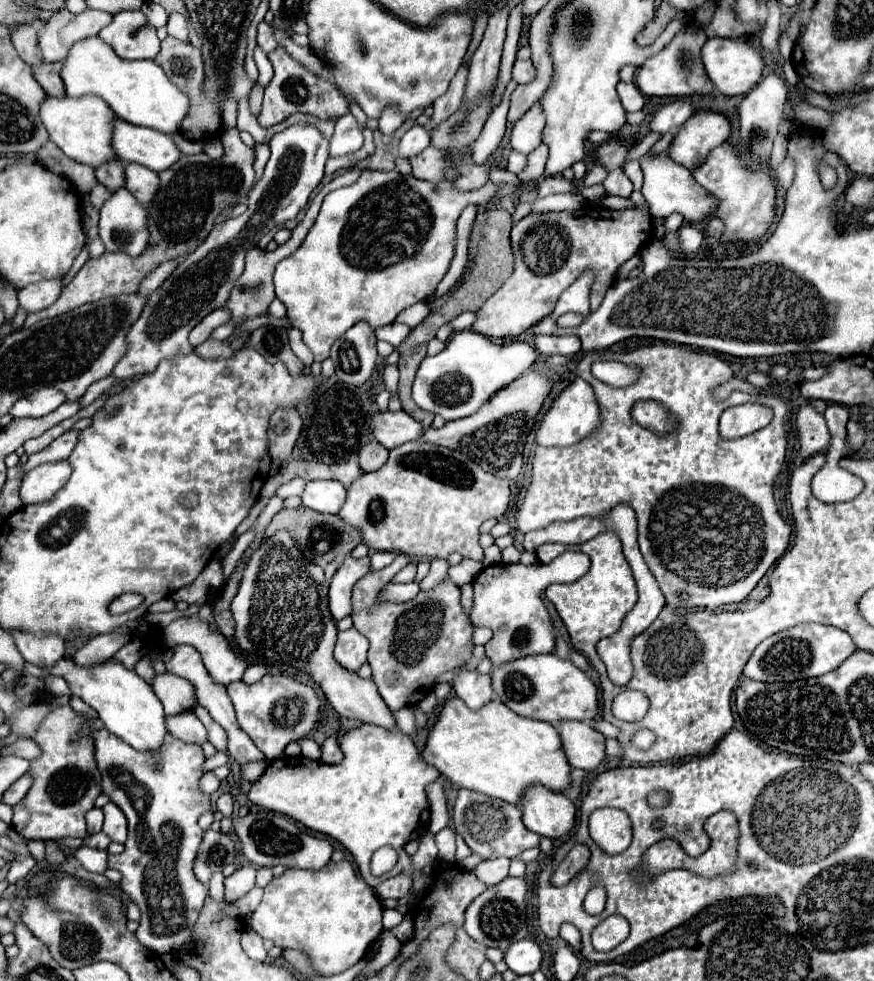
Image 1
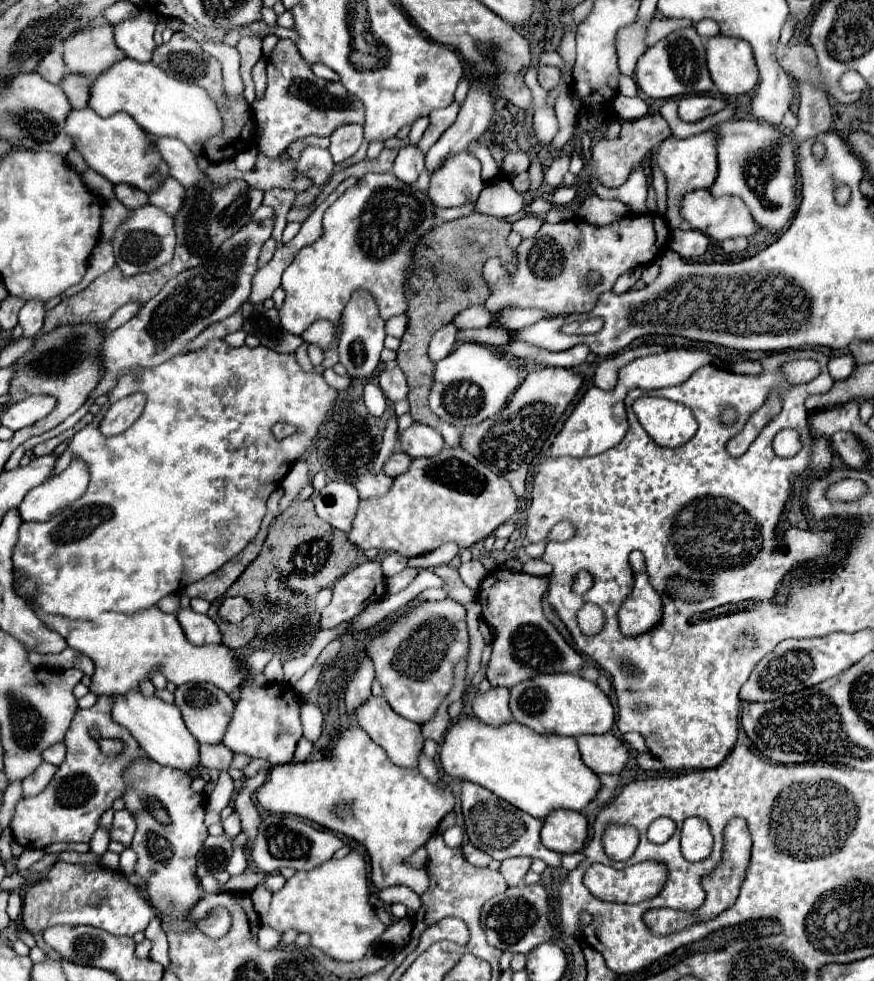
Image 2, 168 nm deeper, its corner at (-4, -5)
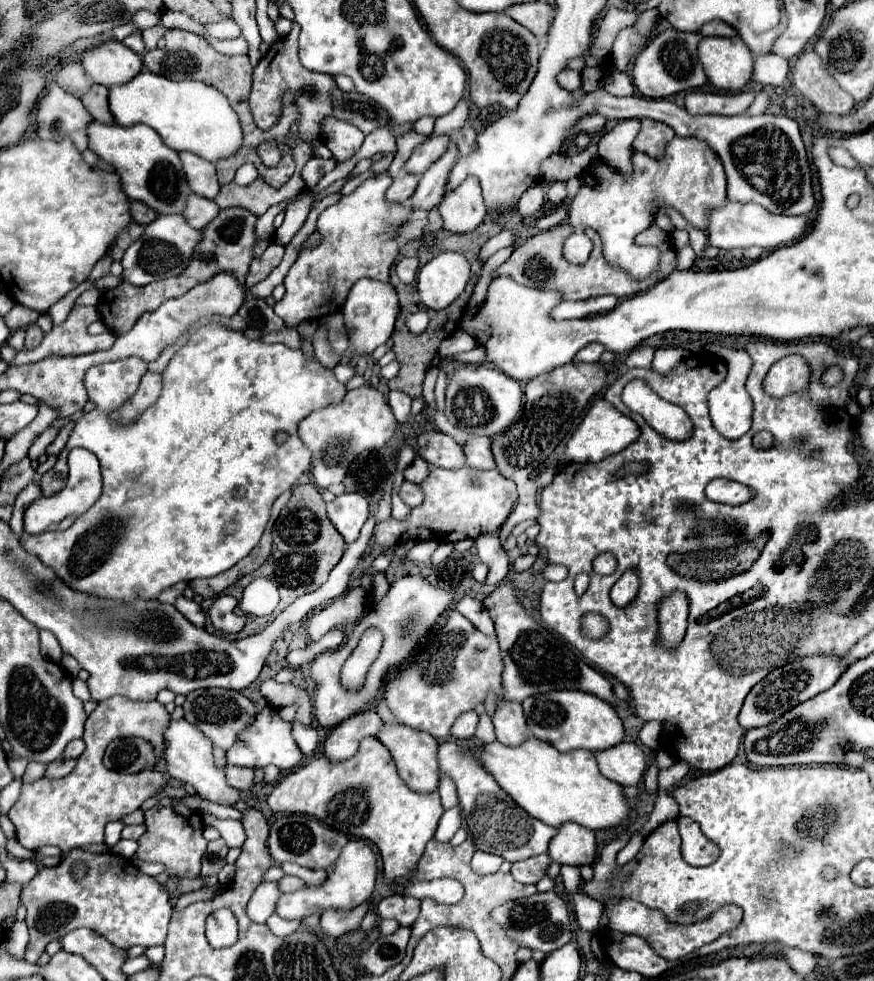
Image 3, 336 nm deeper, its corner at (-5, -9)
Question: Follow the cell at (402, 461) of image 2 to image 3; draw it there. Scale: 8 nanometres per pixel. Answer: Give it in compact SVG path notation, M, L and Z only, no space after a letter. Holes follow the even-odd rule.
M416 456L414 462L404 470L406 480L416 482L416 484L420 484L426 478L426 474L428 474L428 462L424 458L420 458L420 456Z

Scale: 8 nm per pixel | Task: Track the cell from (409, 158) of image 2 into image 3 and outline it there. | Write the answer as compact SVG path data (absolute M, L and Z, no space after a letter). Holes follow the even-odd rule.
M400 172L400 174L394 178L392 186L388 188L386 200L388 200L388 202L396 202L396 204L406 202L406 200L414 194L414 190L416 190L416 186L418 186L418 180L420 180L420 178L414 176L414 174Z

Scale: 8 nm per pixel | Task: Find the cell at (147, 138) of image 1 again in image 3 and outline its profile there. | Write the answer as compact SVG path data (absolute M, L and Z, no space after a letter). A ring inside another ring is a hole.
M182 152L180 158L182 158L184 172L186 172L192 192L198 196L210 198L210 200L216 198L216 194L220 190L220 184L216 178L216 166L192 152Z

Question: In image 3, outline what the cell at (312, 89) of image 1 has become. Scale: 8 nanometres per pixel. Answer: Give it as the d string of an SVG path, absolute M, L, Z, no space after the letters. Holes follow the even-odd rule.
M292 24L292 30L288 36L278 38L268 54L258 62L258 66L254 68L254 86L250 92L250 112L252 118L256 122L256 126L260 126L262 130L268 130L272 124L276 124L278 116L280 116L280 98L286 90L290 90L296 96L296 104L300 106L300 120L298 130L302 140L310 142L312 138L316 140L320 136L320 124L322 118L326 116L338 116L340 120L346 120L354 126L358 126L364 134L370 134L372 130L380 128L380 126L390 126L394 130L394 136L402 136L406 132L412 130L412 124L402 124L402 126L392 126L390 114L386 114L386 110L382 110L374 100L358 94L358 92L342 92L334 78L328 74L320 74L320 72L310 72L300 64L298 58L298 24Z

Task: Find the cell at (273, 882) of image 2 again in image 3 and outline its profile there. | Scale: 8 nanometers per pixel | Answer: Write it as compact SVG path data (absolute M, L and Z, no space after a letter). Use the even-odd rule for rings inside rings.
M284 876L278 884L280 884L282 892L294 892L294 890L302 890L306 886L306 882L296 876Z

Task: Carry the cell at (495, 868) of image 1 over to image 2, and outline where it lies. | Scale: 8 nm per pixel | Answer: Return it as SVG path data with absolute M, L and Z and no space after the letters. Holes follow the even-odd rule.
M507 858L507 860L503 860L499 872L507 880L507 886L517 886L523 880L523 876L527 874L529 864L531 864L531 858Z

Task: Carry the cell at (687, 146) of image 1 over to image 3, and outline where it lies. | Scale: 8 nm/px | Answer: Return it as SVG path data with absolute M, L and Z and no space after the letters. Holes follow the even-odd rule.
M674 136L662 160L652 160L642 152L632 152L630 162L630 174L612 168L602 158L594 158L582 170L582 186L568 208L568 224L572 226L572 234L564 242L564 258L572 264L584 264L588 260L590 242L580 242L580 232L590 226L604 242L604 258L632 278L642 280L658 268L660 252L654 246L636 246L634 236L646 230L646 226L652 226L656 214L664 206L674 208L690 224L706 230L708 212L728 202L726 174L718 154L698 138Z

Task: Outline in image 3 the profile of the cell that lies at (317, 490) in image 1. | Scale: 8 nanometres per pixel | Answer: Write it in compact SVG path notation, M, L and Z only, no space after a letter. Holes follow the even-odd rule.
M346 492L342 496L336 496L336 500L328 504L330 522L344 536L348 544L360 536L360 528L368 520L368 514L370 504L358 492Z

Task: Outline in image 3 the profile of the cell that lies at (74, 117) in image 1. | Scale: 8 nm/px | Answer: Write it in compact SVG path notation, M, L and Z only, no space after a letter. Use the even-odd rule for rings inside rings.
M92 122L88 126L90 150L94 150L102 160L114 166L122 178L122 188L130 200L144 202L158 214L182 214L186 198L192 194L188 182L184 180L184 170L178 152L168 148L156 130L146 124L136 126L110 126L102 122Z

